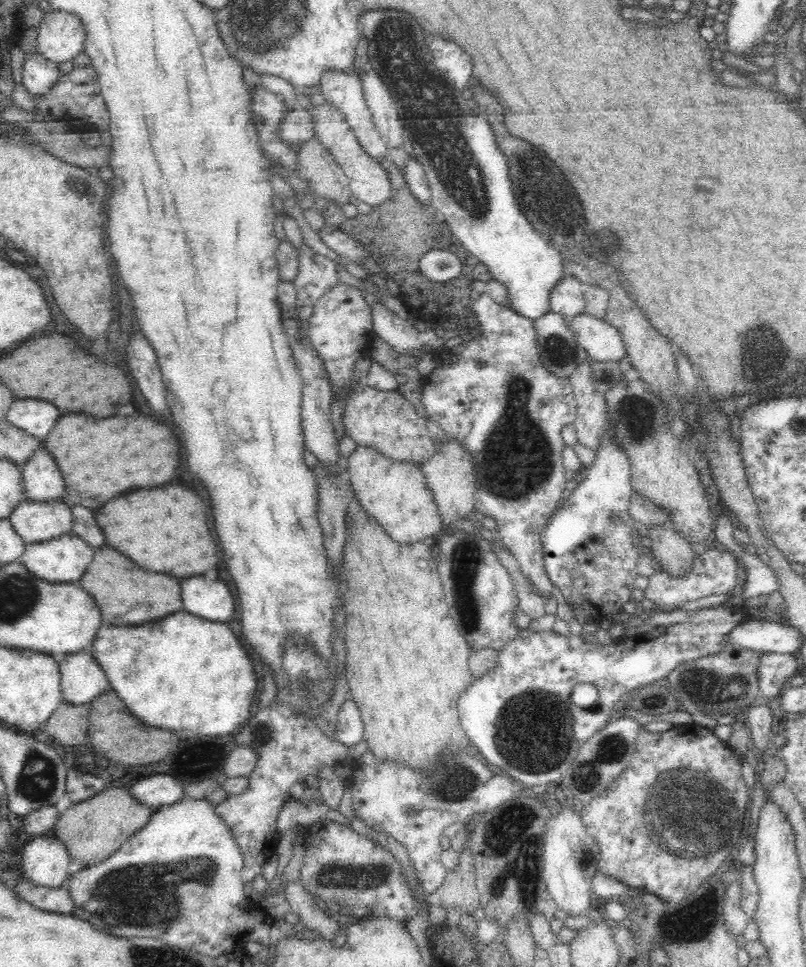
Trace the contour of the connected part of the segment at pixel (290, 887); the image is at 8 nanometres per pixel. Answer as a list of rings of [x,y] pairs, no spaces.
[[[299,879],[288,882],[284,887],[284,896],[288,901],[291,912],[299,918],[301,926],[315,931],[319,938],[334,940],[340,930],[340,924],[319,909],[310,894]]]

